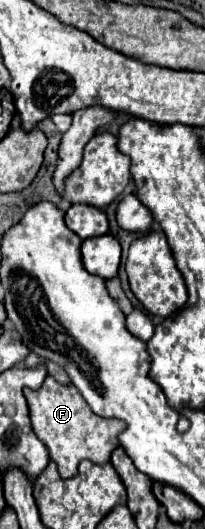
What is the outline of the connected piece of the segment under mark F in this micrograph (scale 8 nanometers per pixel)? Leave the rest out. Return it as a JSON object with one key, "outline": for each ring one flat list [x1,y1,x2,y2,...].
{"outline":[[52,376,44,380,44,384,38,390,26,390,28,394,28,406,30,406,30,418,36,436,46,444,50,458,56,462,60,476,72,478,78,472,78,464,82,460,90,460,94,464,106,464,118,448,118,434,124,430,124,422,120,420,108,420,96,416,86,400,80,396,80,392,74,386,62,386]]}

